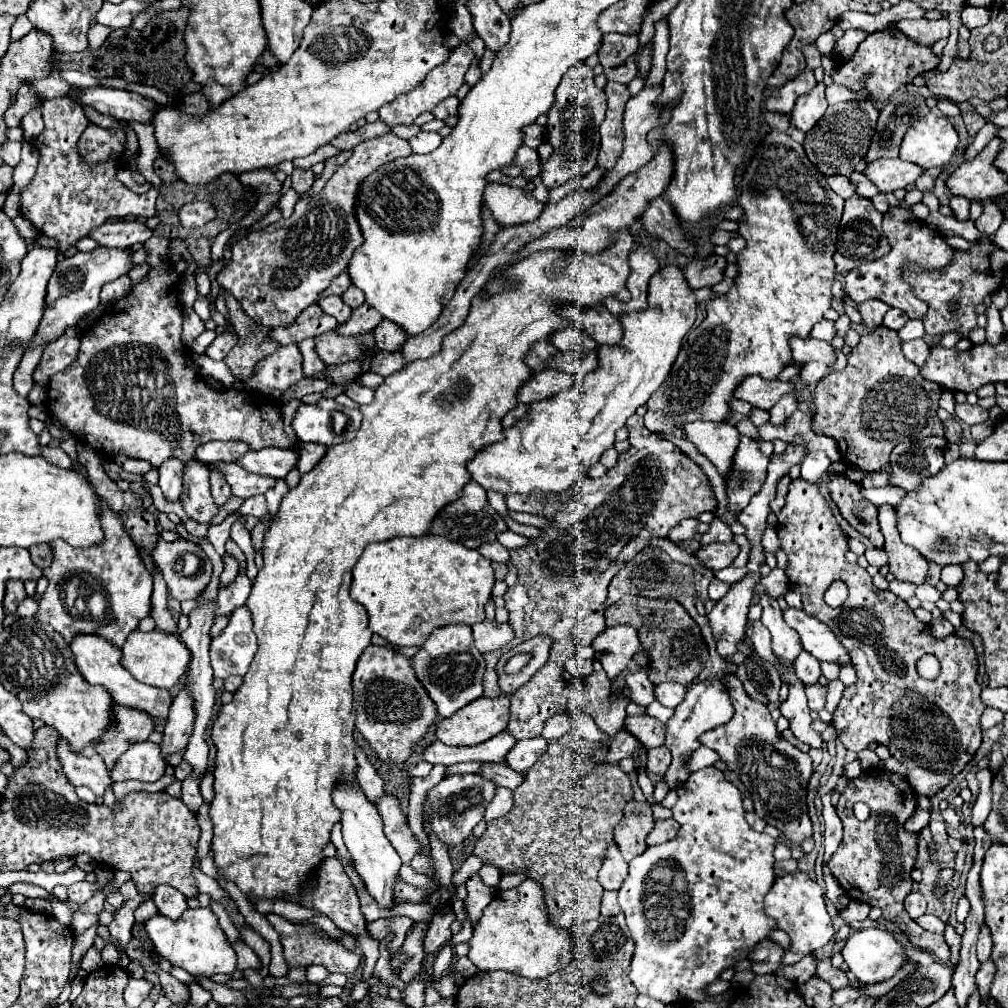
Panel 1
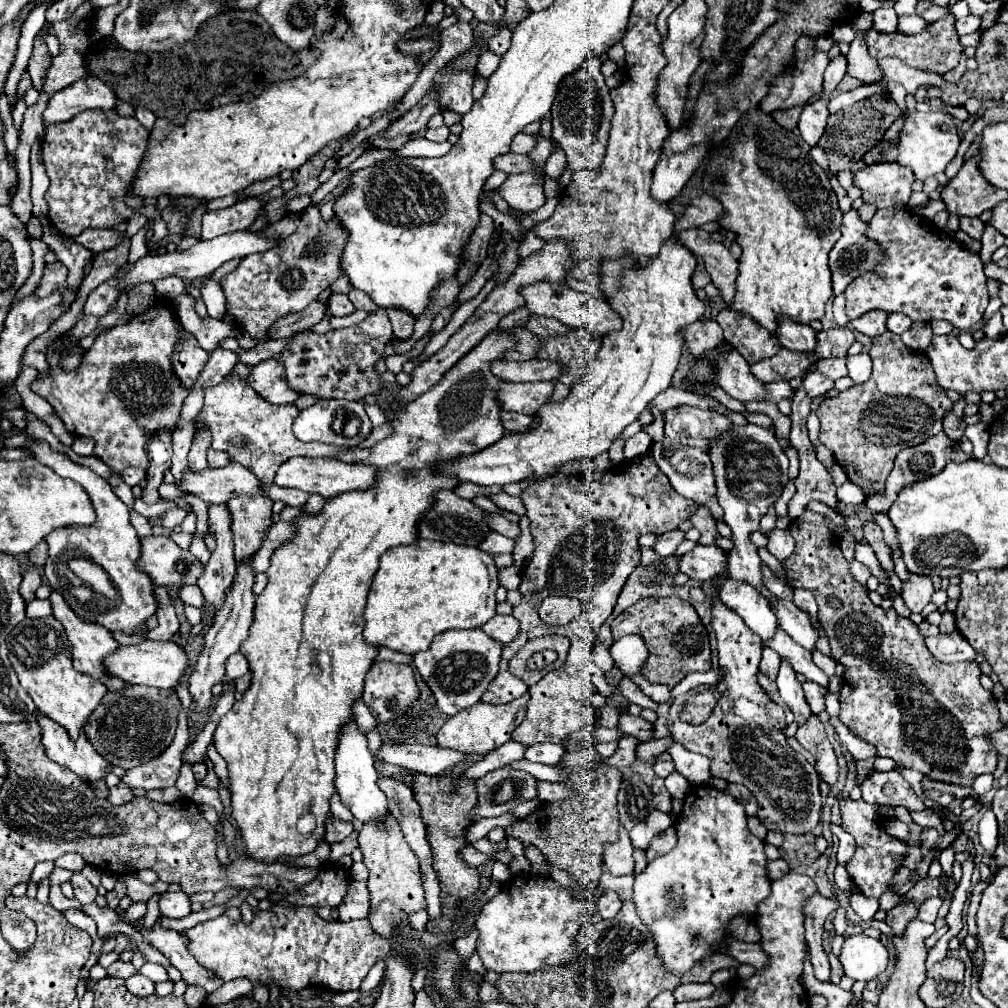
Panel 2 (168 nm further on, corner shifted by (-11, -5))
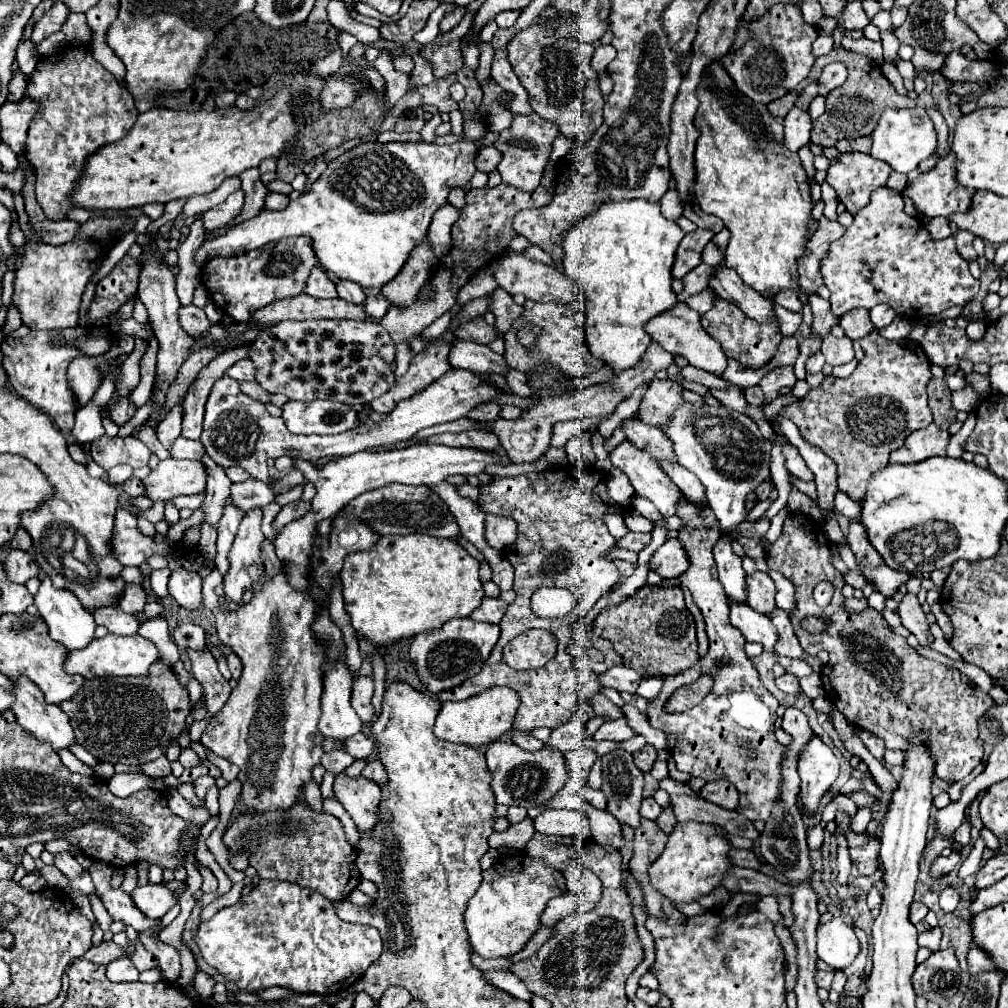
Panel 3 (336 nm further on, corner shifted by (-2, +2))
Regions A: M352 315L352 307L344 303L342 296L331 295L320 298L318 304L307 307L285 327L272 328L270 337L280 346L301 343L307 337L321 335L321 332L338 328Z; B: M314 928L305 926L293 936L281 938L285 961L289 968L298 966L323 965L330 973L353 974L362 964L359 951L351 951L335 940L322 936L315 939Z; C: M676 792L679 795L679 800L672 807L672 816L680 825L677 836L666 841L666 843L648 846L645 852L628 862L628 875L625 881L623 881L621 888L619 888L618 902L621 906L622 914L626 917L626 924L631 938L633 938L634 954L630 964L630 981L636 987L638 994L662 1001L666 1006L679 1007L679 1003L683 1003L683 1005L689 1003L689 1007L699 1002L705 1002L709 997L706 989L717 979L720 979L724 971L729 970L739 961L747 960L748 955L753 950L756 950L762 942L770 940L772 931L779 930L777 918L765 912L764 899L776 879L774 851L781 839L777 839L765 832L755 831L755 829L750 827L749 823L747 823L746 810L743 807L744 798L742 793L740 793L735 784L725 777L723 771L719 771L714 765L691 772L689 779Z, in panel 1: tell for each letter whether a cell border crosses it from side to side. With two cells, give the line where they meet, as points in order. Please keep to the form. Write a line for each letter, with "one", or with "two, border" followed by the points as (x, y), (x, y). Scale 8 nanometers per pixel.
A: two, border (318, 304), (329, 314), (338, 325)
B: one
C: one

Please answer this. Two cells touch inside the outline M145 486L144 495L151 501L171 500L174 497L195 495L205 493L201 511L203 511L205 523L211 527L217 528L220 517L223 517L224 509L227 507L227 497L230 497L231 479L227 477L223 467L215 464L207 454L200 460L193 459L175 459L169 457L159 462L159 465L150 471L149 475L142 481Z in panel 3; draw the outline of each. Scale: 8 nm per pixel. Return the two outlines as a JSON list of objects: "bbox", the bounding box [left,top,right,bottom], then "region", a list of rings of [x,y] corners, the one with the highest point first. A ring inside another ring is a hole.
[{"bbox":[201,454,231,528],"region":[[[207,454],[202,457],[201,463],[207,469],[207,488],[205,497],[201,503],[205,523],[217,528],[220,517],[223,517],[224,509],[227,507],[227,497],[230,497],[231,479],[227,477],[223,467],[215,464]]]},{"bbox":[142,457,207,501],"region":[[[169,457],[159,462],[142,481],[144,495],[151,501],[202,494],[207,488],[207,469],[201,460]]]}]

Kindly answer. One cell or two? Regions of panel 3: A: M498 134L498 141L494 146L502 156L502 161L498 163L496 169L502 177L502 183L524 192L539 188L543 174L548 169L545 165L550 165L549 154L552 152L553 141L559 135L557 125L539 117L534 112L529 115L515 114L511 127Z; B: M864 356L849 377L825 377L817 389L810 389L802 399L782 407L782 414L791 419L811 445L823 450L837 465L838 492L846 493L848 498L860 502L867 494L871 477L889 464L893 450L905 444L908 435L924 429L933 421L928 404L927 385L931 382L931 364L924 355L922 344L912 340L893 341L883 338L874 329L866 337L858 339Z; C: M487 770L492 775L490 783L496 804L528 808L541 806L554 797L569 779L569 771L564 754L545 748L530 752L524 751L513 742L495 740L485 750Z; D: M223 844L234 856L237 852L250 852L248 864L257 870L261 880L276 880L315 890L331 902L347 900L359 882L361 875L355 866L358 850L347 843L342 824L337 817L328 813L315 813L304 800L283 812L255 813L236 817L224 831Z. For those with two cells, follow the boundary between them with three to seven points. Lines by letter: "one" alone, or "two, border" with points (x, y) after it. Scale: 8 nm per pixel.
A: one
B: one
C: one
D: one

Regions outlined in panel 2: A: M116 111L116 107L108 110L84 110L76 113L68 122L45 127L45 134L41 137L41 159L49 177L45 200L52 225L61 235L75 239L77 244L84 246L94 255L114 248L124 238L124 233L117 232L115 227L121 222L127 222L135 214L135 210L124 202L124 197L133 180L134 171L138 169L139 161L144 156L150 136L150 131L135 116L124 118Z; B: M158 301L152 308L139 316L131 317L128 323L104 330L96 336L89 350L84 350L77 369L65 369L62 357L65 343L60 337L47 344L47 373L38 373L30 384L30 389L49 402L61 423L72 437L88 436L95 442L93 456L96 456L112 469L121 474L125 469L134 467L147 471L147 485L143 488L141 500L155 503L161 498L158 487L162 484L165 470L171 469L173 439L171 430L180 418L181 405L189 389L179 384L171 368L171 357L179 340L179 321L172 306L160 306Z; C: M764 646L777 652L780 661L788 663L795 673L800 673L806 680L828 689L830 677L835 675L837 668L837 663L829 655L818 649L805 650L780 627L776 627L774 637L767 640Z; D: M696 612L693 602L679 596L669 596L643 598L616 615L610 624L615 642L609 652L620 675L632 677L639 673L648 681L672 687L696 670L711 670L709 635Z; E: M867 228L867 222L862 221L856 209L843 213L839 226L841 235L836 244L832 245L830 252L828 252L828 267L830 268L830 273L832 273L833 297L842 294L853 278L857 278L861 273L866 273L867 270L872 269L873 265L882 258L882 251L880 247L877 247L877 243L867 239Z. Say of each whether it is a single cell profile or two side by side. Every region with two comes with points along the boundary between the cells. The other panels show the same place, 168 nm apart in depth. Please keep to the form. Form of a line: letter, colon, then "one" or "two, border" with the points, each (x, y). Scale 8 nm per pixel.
A: two, border (114, 229), (88, 227), (74, 238)
B: two, border (170, 430), (166, 427), (159, 428), (148, 439), (145, 446), (149, 461), (147, 470)
C: two, border (811, 651), (811, 659), (829, 677)
D: two, border (615, 640), (629, 634), (639, 635), (643, 639), (647, 657), (639, 672)
E: one

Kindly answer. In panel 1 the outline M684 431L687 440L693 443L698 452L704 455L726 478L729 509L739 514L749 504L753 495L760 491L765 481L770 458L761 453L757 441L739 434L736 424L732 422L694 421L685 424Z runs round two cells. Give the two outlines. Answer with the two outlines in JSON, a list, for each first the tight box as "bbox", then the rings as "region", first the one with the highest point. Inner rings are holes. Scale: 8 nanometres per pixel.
[{"bbox":[684,421,742,478],"region":[[[694,421],[685,424],[684,431],[687,440],[726,478],[733,470],[735,454],[742,437],[736,424],[728,421]]]},{"bbox":[726,436,770,514],"region":[[[742,436],[734,458],[733,470],[726,477],[729,509],[735,514],[749,504],[765,481],[770,458],[759,450],[754,439]]]}]

